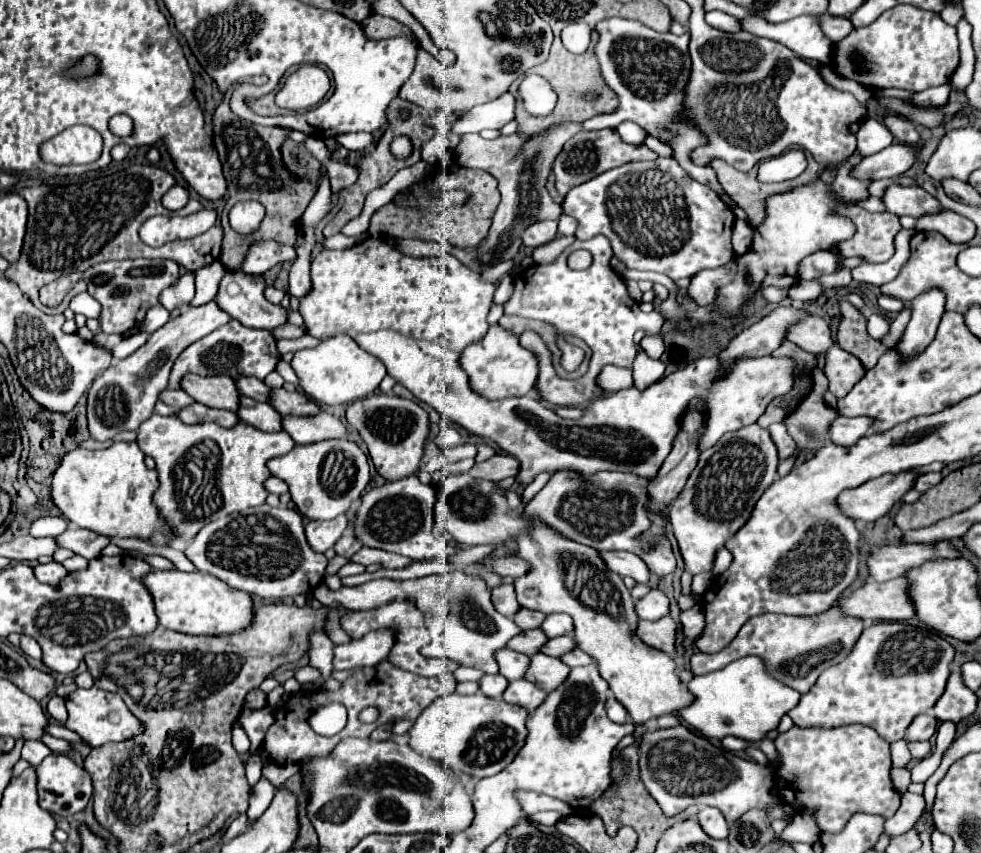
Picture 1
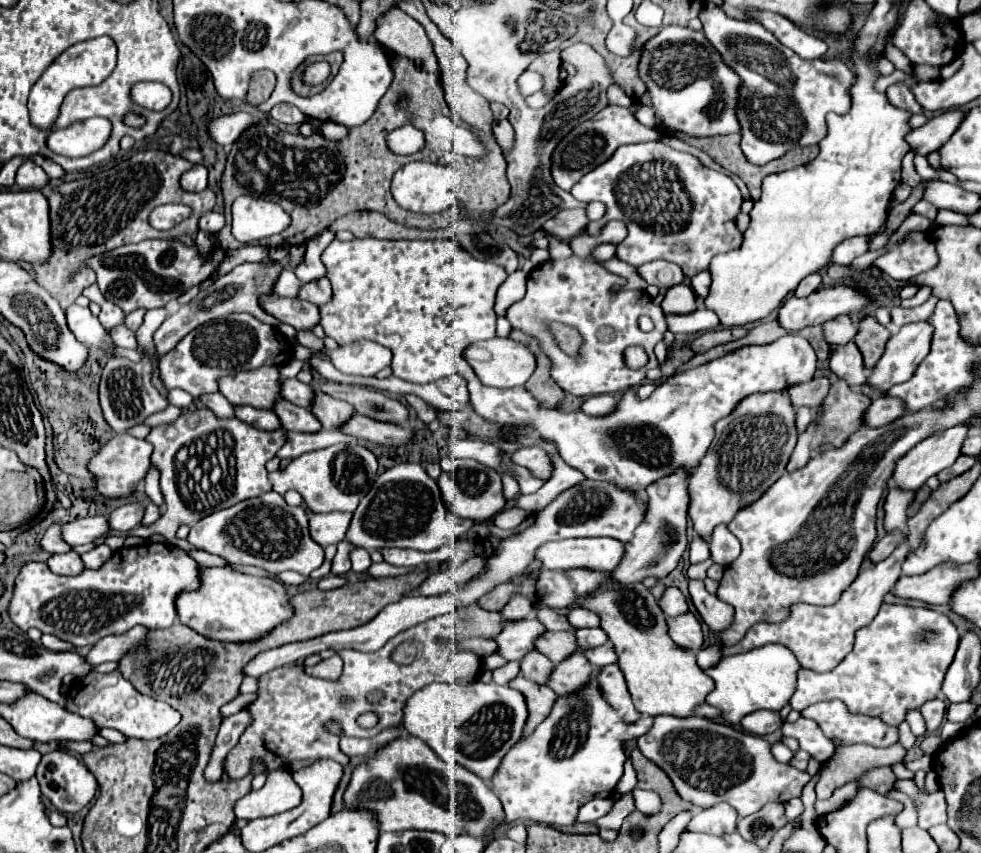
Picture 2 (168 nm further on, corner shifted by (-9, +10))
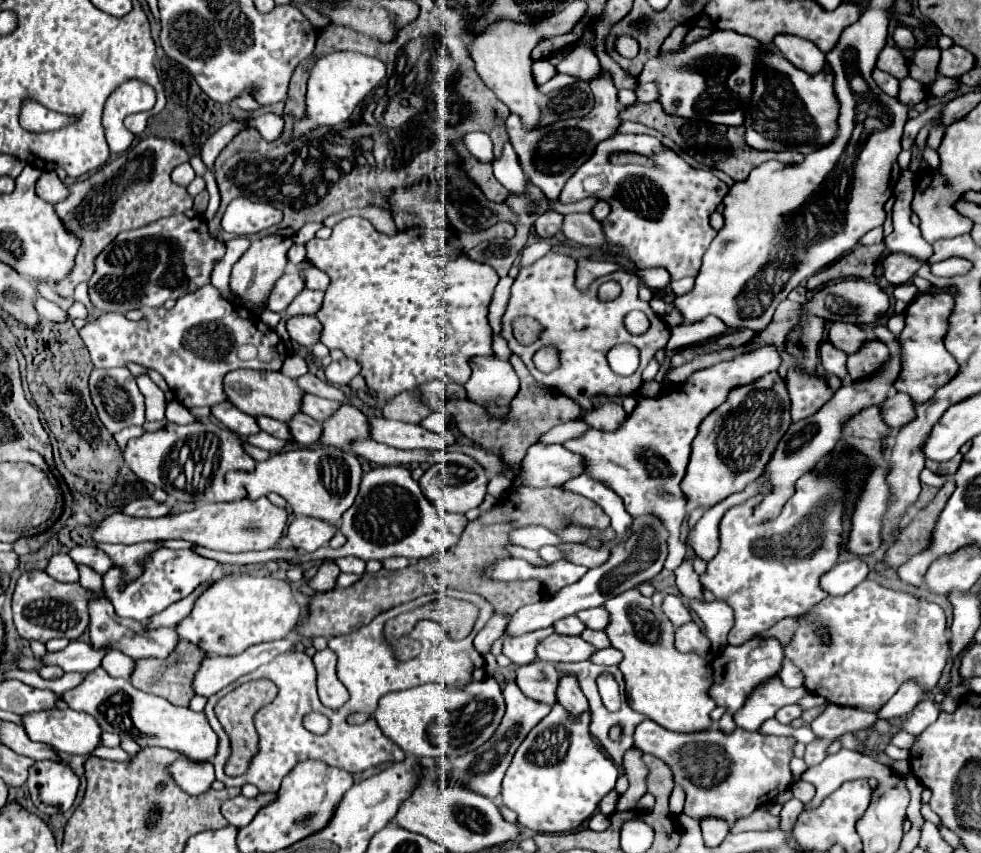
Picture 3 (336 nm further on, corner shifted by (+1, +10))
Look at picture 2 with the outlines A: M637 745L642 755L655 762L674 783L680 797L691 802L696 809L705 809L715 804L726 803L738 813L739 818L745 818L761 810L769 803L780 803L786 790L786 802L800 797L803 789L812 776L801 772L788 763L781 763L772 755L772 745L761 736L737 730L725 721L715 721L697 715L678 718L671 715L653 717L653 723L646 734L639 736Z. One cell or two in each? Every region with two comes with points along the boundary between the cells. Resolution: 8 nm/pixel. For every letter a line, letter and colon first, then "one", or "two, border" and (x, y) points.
A: one

